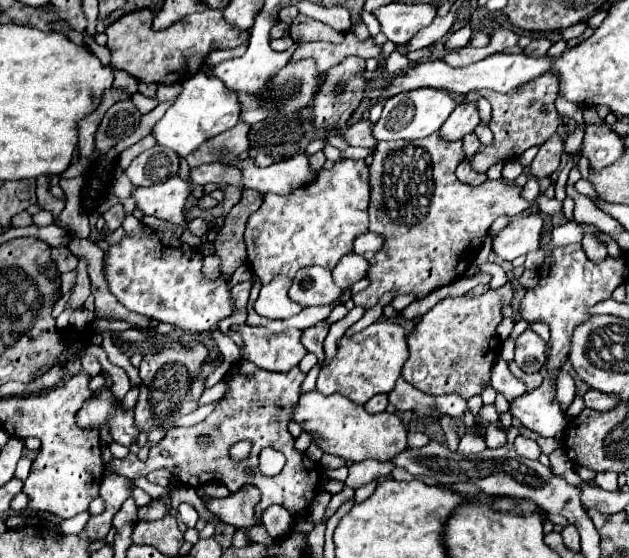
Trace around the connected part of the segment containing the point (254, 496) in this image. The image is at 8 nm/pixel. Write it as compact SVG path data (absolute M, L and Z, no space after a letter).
M244 485L238 491L230 493L224 499L206 499L204 507L220 517L224 523L230 523L234 527L250 527L256 525L254 519L254 507L260 503L260 489L254 485Z

